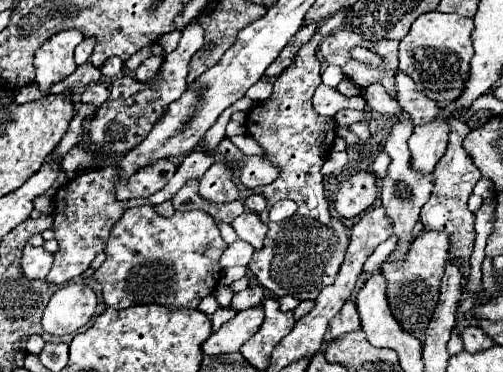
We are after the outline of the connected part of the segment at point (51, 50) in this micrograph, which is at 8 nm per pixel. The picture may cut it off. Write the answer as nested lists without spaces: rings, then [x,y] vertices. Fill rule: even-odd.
[[[62,30],[54,34],[52,38],[42,44],[42,48],[36,50],[36,84],[44,94],[48,94],[48,88],[60,80],[64,80],[68,74],[76,70],[74,62],[74,48],[84,40],[84,34],[80,30]]]

